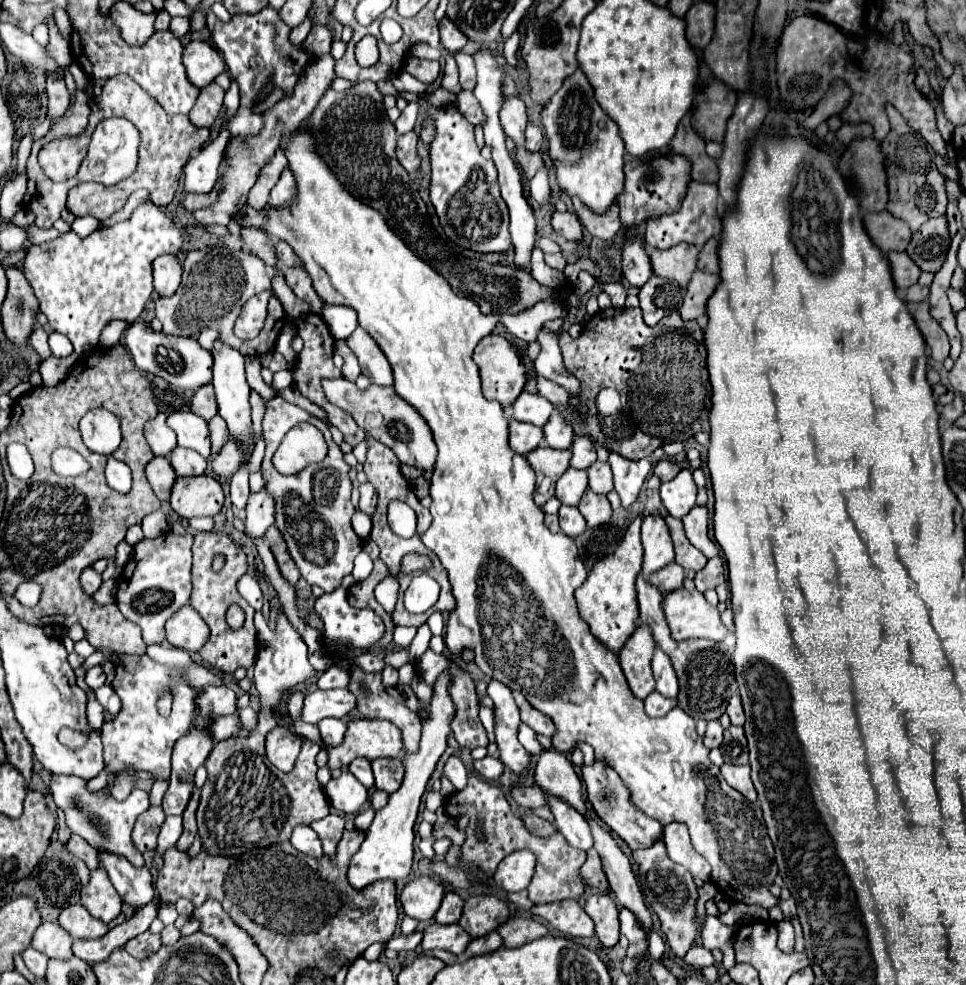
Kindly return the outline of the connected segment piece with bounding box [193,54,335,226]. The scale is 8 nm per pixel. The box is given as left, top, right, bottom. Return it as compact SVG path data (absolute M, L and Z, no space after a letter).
M329 54L311 62L303 70L301 78L297 80L293 96L283 98L281 102L277 102L271 110L267 110L263 114L263 128L257 136L231 136L231 140L227 144L227 150L225 150L225 166L223 166L223 172L221 172L221 182L223 182L223 188L219 190L221 194L217 196L217 202L213 206L207 206L207 208L201 208L201 210L193 212L199 224L203 224L203 226L205 224L223 224L225 226L233 220L237 210L247 202L247 194L253 188L253 184L257 182L261 168L275 156L275 152L279 148L279 142L281 142L281 136L287 134L289 130L297 128L299 124L303 124L311 116L317 102L327 92L331 80L335 78L333 68L335 68L335 60Z

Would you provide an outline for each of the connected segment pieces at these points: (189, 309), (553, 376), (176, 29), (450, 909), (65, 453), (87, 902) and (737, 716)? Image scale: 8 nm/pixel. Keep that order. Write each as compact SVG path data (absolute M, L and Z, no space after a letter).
M229 246L189 250L187 258L183 262L183 280L181 280L179 290L169 298L159 298L155 302L155 312L163 324L163 332L167 332L167 334L177 334L177 336L197 334L199 336L199 332L203 328L215 328L223 343L241 350L244 356L263 354L263 352L271 352L275 348L275 342L277 342L277 336L281 330L273 330L275 340L271 338L269 342L265 342L265 348L261 348L261 346L251 348L251 342L242 341L235 336L233 324L235 324L235 318L241 312L243 304L253 294L259 294L267 288L271 288L271 278L267 276L265 262L261 258L257 258L255 254L249 254L245 250L233 250Z
M541 328L537 334L537 342L541 344L541 352L537 356L535 370L539 376L545 376L549 380L555 380L561 384L569 394L577 394L579 380L569 376L569 372L563 368L561 360L561 348L559 348L559 336L547 328Z
M179 16L179 18L173 18L173 20L171 20L171 30L173 30L175 36L181 38L181 36L185 36L185 34L189 32L189 24L191 24L189 18L181 18L181 16Z
M447 892L443 898L441 908L435 914L435 922L439 924L455 924L461 918L463 912L463 900L455 892Z
M57 448L51 454L51 466L61 476L79 476L89 470L89 462L71 448Z
M93 870L89 882L81 888L81 904L91 912L91 916L109 924L121 914L123 900L113 888L105 870Z
M733 694L733 696L731 696L729 706L727 706L727 714L729 714L729 718L731 718L731 724L743 726L745 716L743 716L743 706L741 706L741 698L739 698L739 694Z

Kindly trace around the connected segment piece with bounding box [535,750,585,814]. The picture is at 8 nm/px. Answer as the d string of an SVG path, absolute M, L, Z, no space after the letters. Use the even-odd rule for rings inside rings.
M557 750L541 752L535 768L535 784L541 786L547 794L565 798L575 810L585 814L581 780L577 778L573 764L561 752Z

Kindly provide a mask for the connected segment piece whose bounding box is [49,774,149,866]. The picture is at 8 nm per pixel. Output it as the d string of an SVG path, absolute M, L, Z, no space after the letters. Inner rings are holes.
M51 774L49 790L53 794L55 806L59 810L63 810L65 824L73 834L83 836L99 852L111 852L111 854L125 856L135 866L145 864L141 852L137 852L137 848L131 840L131 832L133 832L137 816L143 814L149 808L149 794L145 790L135 788L129 794L129 798L125 798L123 802L117 802L111 794L105 794L105 790L97 790L97 792L87 790L87 780L85 778L63 776L63 774L59 774L59 776Z

